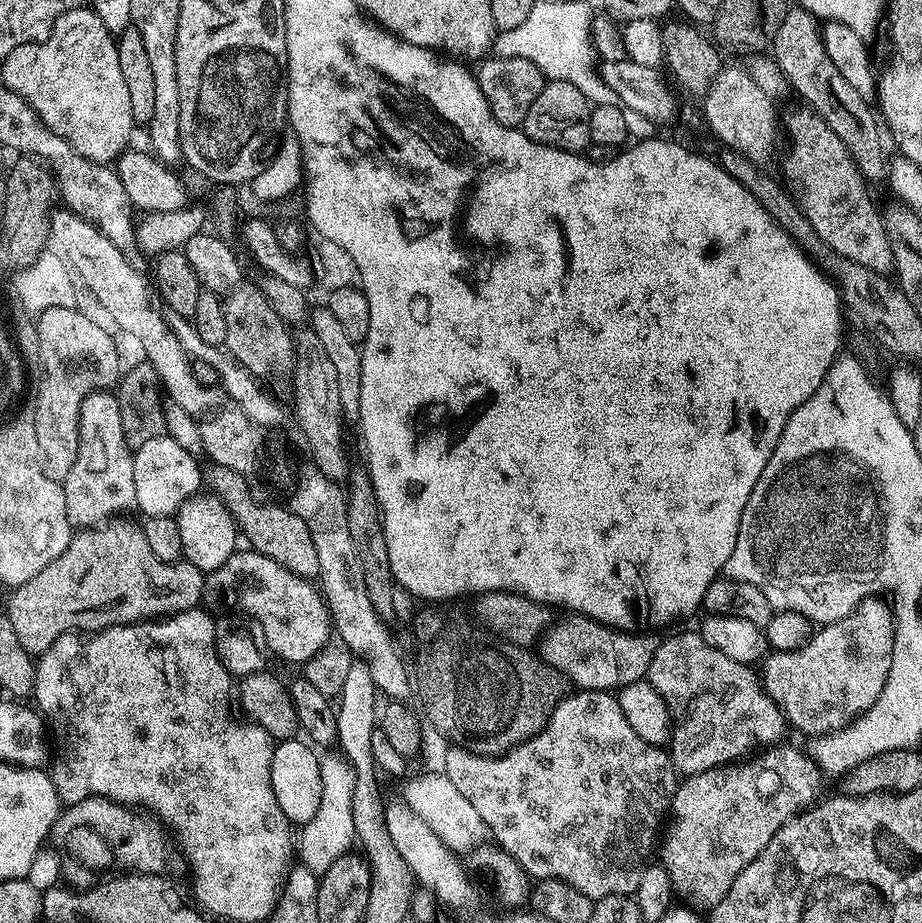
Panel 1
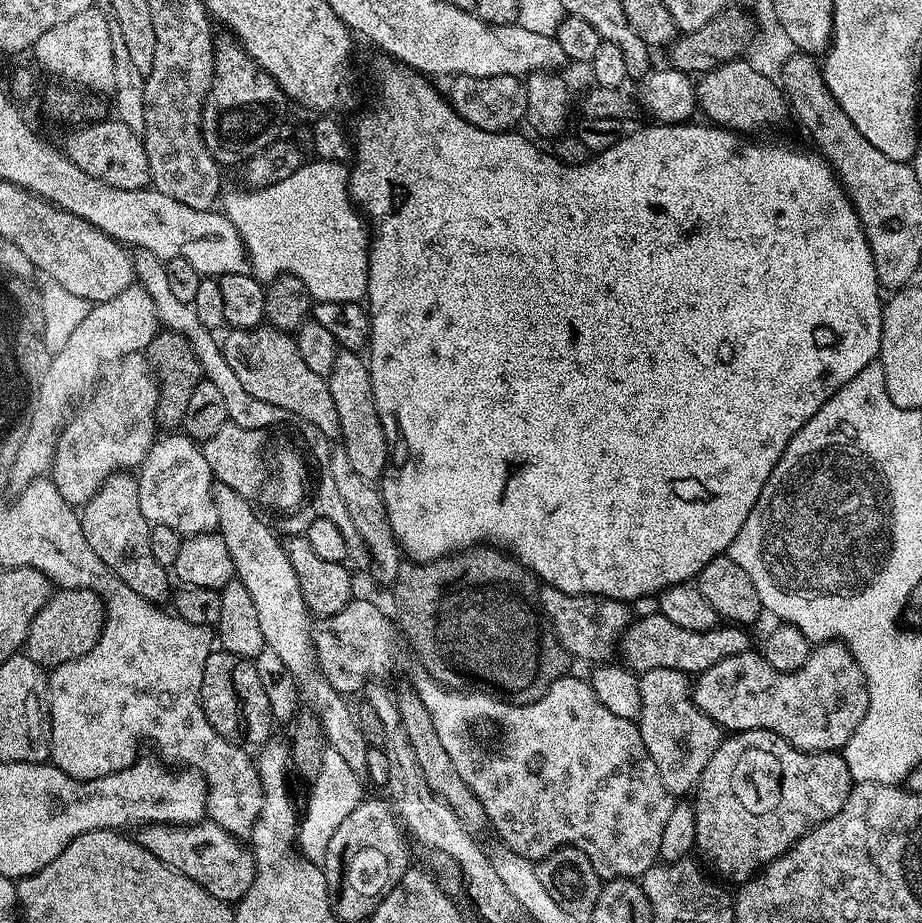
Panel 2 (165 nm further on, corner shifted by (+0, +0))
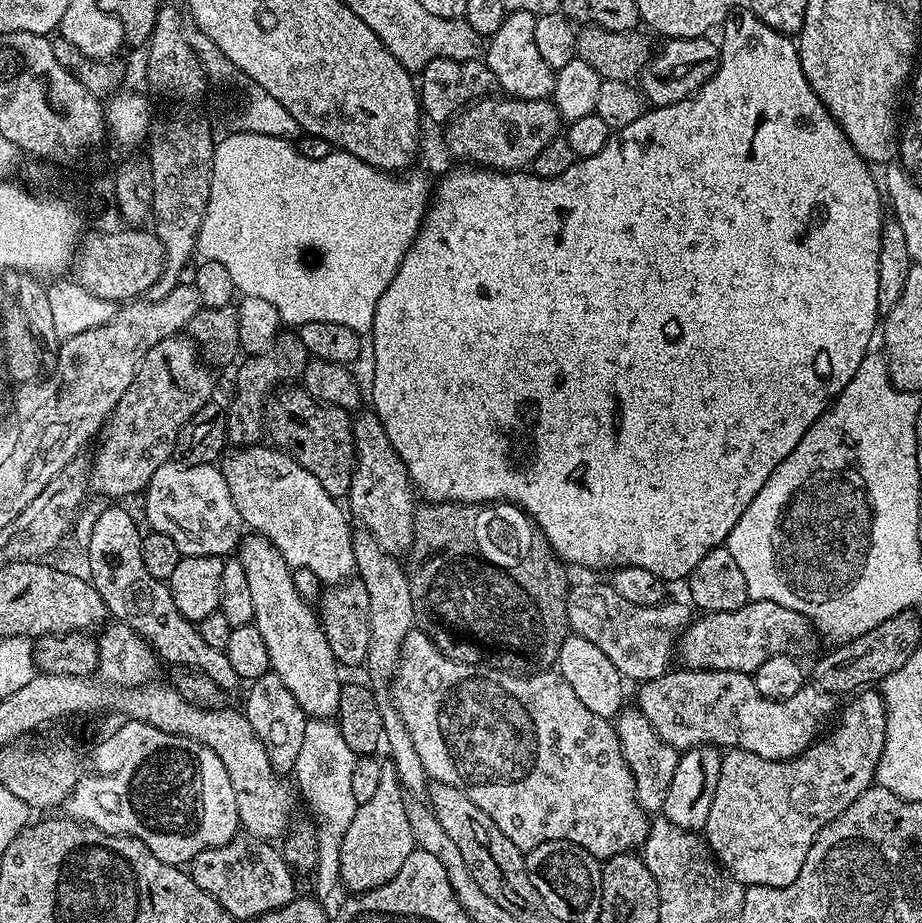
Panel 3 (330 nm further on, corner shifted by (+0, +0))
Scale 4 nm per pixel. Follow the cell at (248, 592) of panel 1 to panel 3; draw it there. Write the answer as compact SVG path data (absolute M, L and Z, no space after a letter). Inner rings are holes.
M414 630L410 634L406 634L404 645L402 646L402 654L400 655L400 665L396 668L396 679L394 681L394 703L398 714L402 718L402 722L406 722L406 730L410 730L410 739L414 741L414 746L418 750L418 758L422 758L422 766L426 769L429 777L433 781L441 784L449 784L458 790L462 790L470 798L470 802L474 802L474 806L478 806L478 810L482 810L486 814L490 814L490 818L494 822L494 826L498 826L498 830L502 830L502 834L506 834L506 838L510 838L510 842L514 842L514 846L518 846L521 852L527 854L532 848L542 846L542 842L554 842L555 840L565 840L566 842L574 842L578 846L582 846L590 854L594 854L596 859L603 862L609 860L611 856L617 856L623 852L632 852L639 849L643 845L644 840L648 837L648 826L650 823L649 813L641 808L636 800L636 779L632 777L632 771L628 768L628 763L622 758L622 746L618 742L618 734L612 720L602 718L598 714L586 710L586 705L578 699L578 694L574 694L570 682L566 682L560 676L559 671L545 670L543 672L533 672L531 674L521 674L518 672L510 672L503 668L489 668L486 664L459 664L456 660L448 660L446 654L442 654L438 650L438 646L434 646L434 642L424 632Z

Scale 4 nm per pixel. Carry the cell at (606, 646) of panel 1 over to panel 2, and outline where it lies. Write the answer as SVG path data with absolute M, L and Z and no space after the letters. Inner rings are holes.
M661 614L633 619L618 645L618 656L625 668L633 672L649 672L659 668L669 668L689 674L699 674L710 670L722 658L749 651L748 636L740 626L717 626L705 632L686 630L674 625Z

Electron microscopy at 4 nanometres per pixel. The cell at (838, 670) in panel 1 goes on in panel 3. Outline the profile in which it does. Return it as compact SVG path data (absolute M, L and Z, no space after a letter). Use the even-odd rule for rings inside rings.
M669 670L653 680L639 685L640 713L648 719L650 726L670 747L687 750L702 744L719 746L724 750L741 748L758 754L767 760L791 760L800 755L821 735L824 723L836 708L837 697L815 686L806 686L794 694L794 698L771 700L758 694L751 675L747 672L709 672L707 670Z

